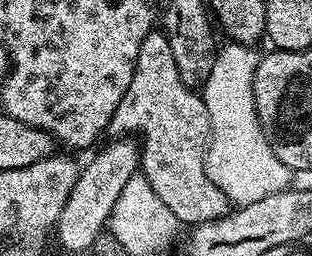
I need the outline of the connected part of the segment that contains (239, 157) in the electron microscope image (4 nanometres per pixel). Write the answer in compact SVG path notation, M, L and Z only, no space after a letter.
M226 41L223 44L222 48L220 46L217 48L216 54L213 56L211 71L208 73L205 84L200 91L208 109L208 117L210 118L210 134L206 148L206 172L210 180L217 185L218 190L224 192L229 197L231 204L241 205L243 203L251 203L252 201L264 201L264 197L268 197L277 191L287 190L291 186L290 178L292 178L292 172L288 165L284 165L284 161L280 161L280 157L276 157L276 153L272 153L272 145L268 145L268 137L264 137L264 129L260 129L260 121L258 120L256 105L254 104L254 70L258 68L259 52L254 52L255 48L253 46L244 43Z

